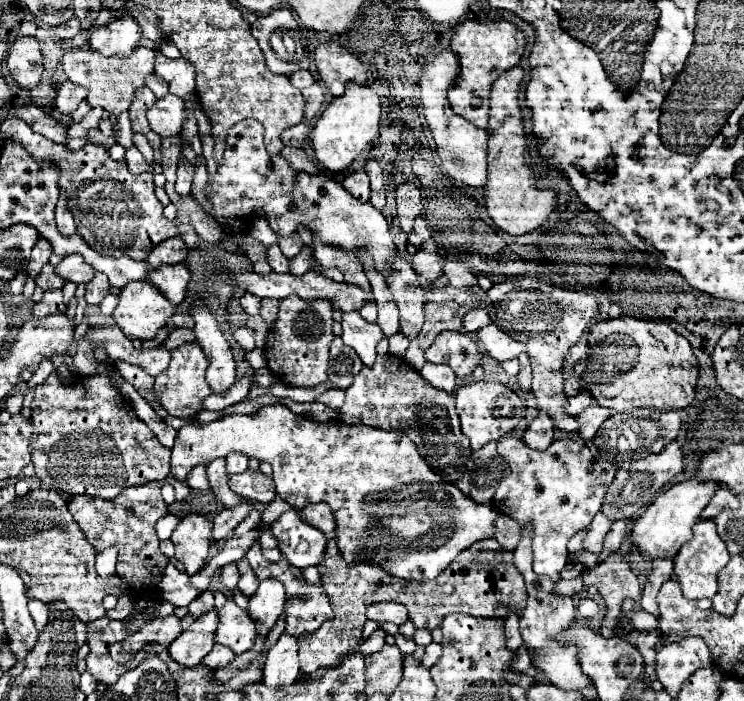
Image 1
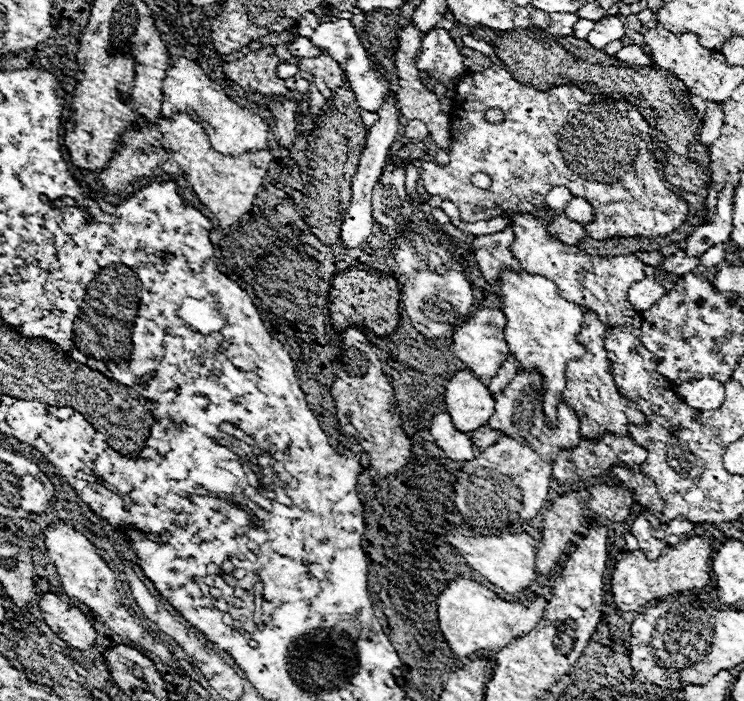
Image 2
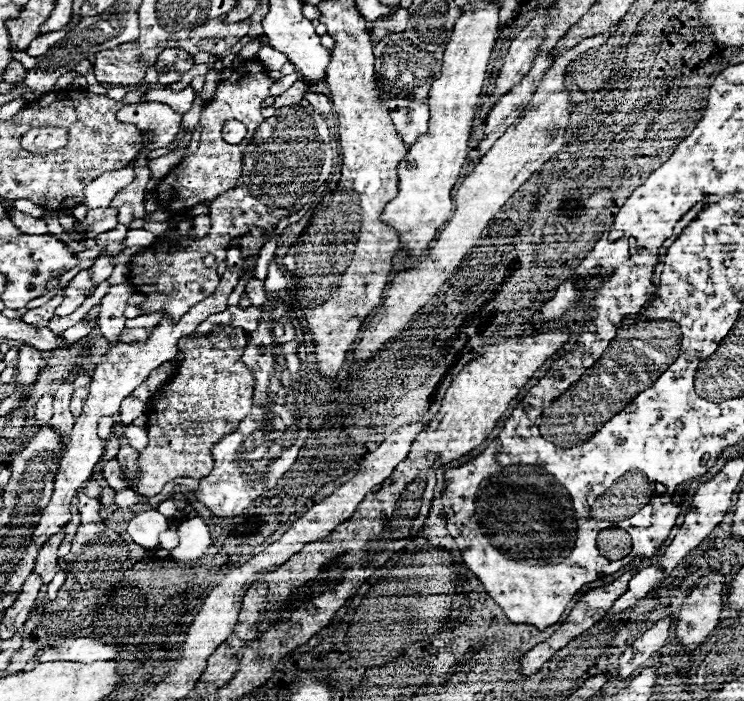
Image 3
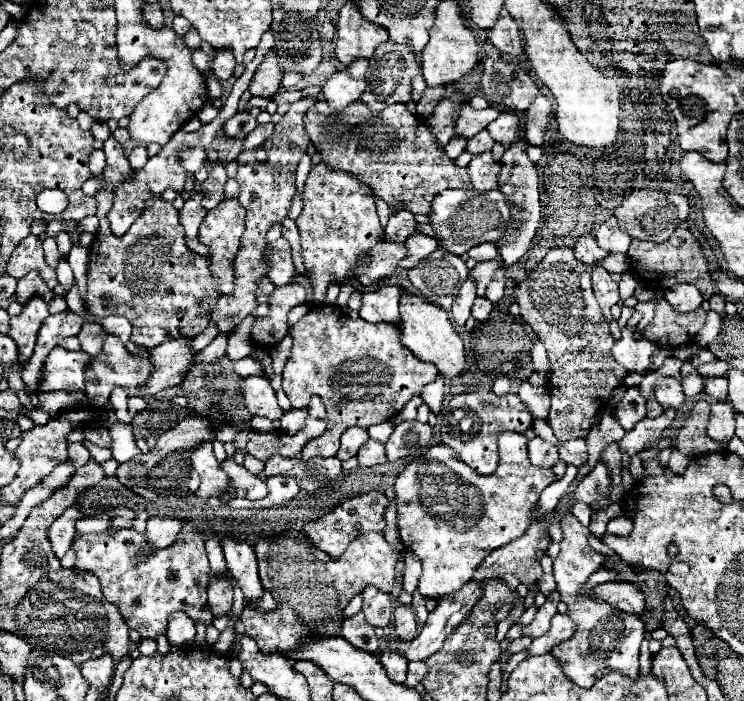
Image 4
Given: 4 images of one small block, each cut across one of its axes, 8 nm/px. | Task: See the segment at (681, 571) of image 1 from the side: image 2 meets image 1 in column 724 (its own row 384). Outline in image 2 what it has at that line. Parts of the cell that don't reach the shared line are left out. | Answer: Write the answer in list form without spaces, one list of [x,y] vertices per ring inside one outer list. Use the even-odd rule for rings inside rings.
[[[502,270],[498,282],[498,298],[506,316],[504,334],[508,348],[522,364],[522,368],[536,368],[544,376],[544,414],[546,422],[554,422],[556,404],[562,400],[562,390],[566,386],[564,366],[568,360],[580,358],[584,354],[584,348],[576,342],[576,334],[580,332],[582,322],[582,310],[576,304],[564,300],[552,280],[538,274],[528,274],[524,270]]]

